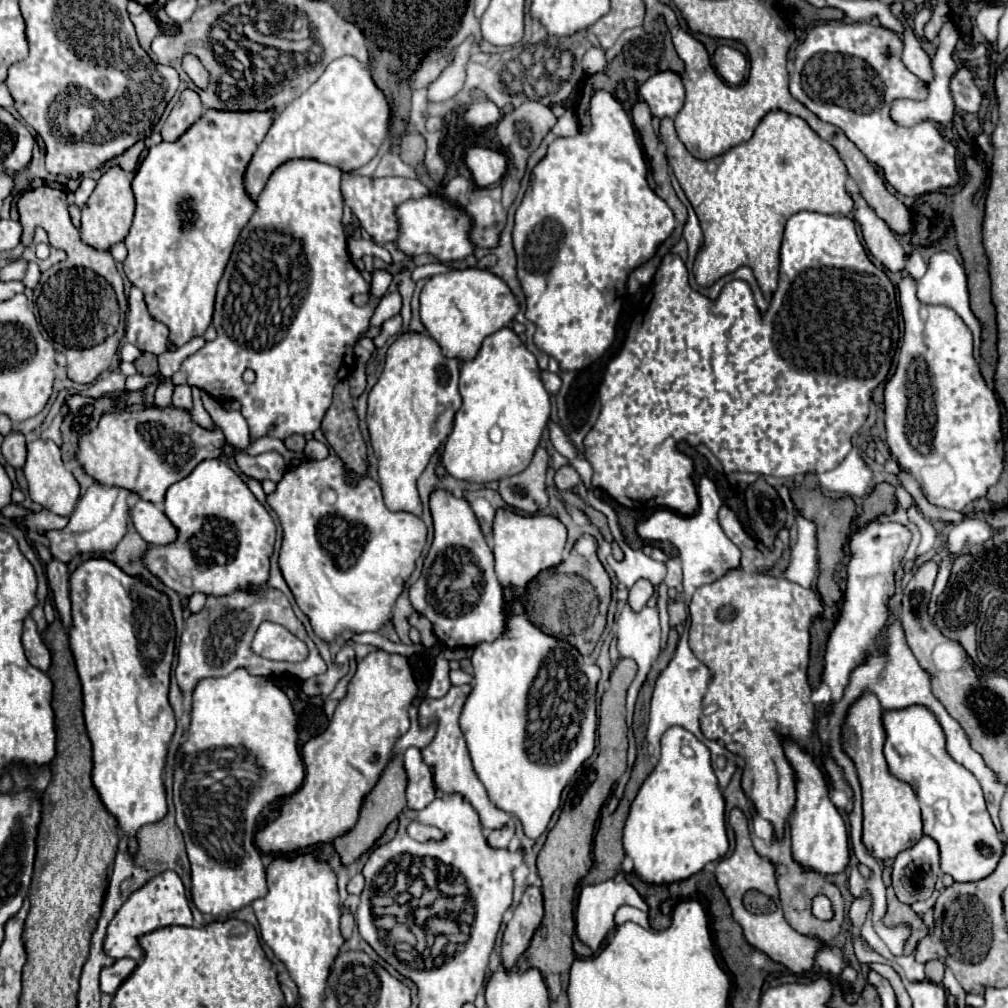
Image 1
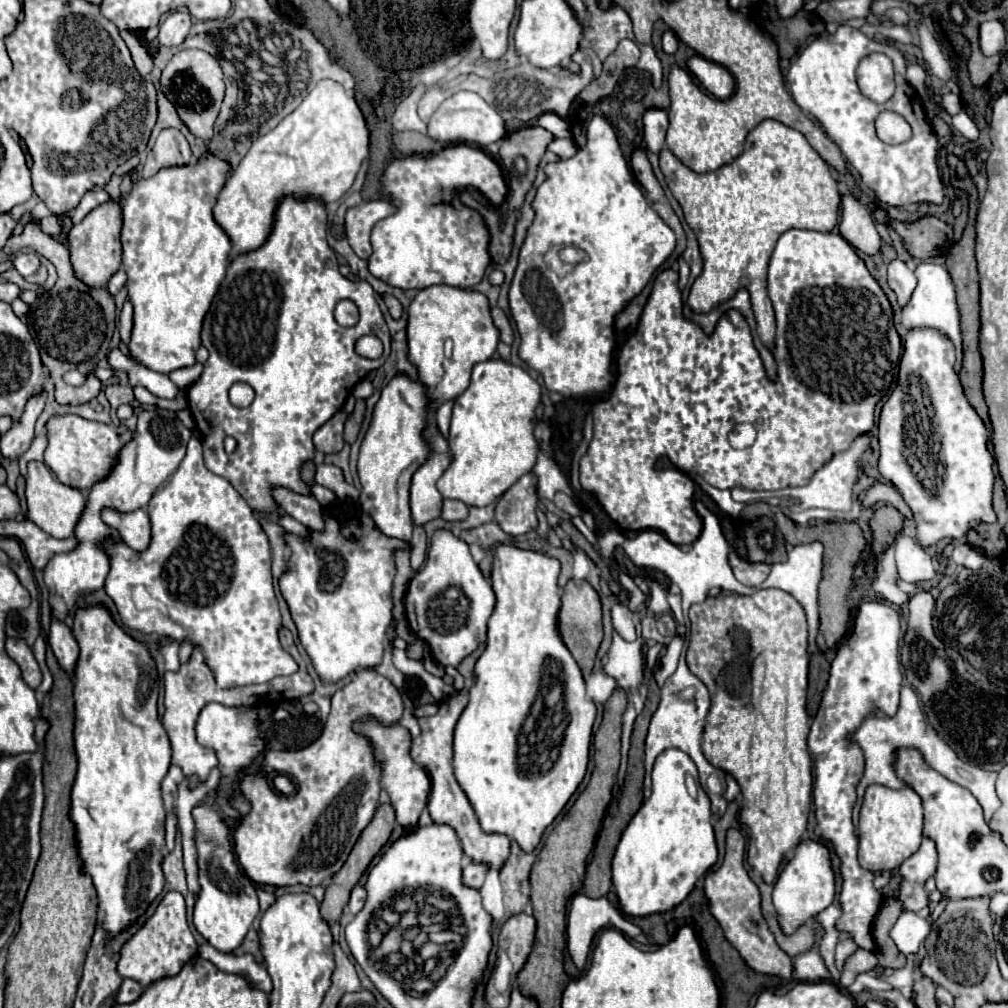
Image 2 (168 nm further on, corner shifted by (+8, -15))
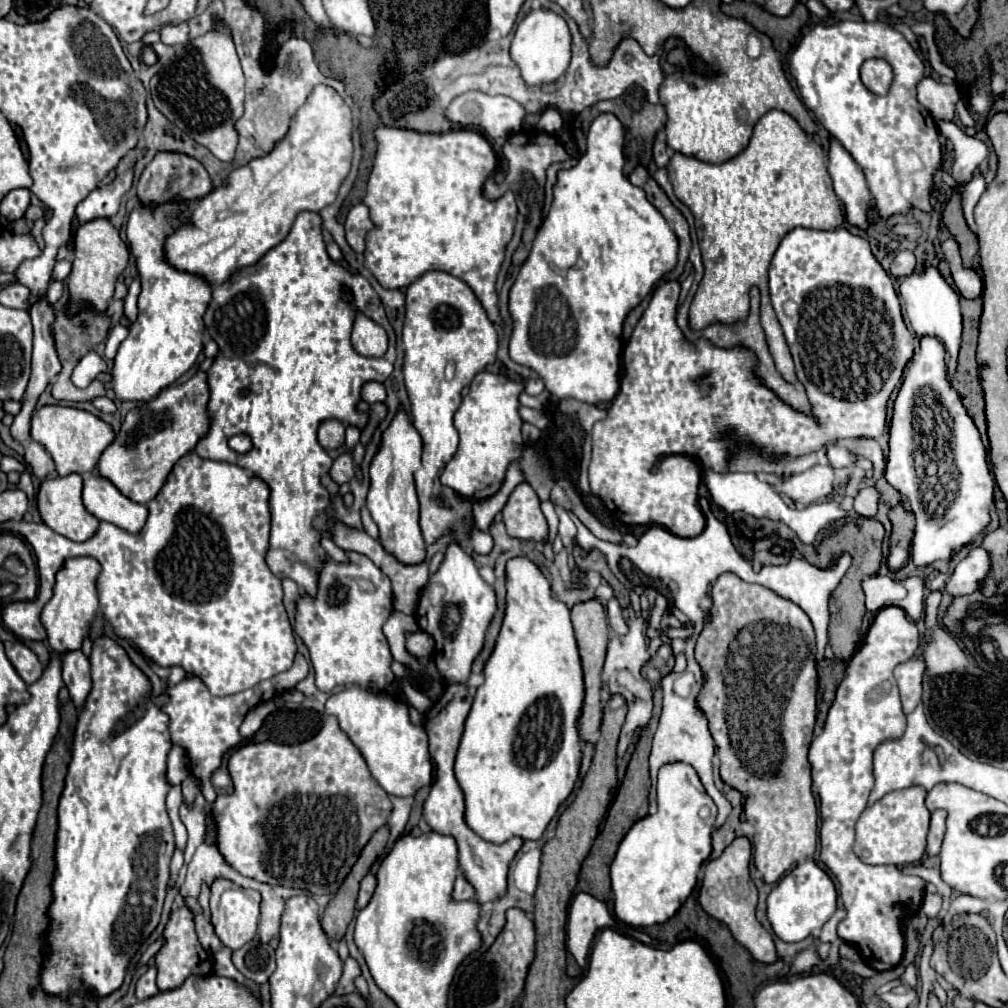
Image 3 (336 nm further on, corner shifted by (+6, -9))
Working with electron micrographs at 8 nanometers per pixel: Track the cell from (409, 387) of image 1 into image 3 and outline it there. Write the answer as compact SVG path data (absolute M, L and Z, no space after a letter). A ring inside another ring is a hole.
M399 407L393 421L383 431L379 451L369 467L371 485L367 493L367 509L379 527L381 545L407 565L419 563L425 557L425 541L419 529L419 501L413 483L413 473L421 465L421 449L421 437L413 427L409 413Z

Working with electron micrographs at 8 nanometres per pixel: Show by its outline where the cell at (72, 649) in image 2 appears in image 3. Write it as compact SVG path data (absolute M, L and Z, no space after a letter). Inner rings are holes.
M65 651L61 655L63 663L63 681L69 689L69 695L77 709L83 707L83 701L87 699L91 691L91 677L89 677L89 659L83 655L83 651Z

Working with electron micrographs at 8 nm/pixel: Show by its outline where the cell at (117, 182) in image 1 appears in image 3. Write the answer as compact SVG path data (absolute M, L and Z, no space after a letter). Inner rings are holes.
M99 217L99 219L87 221L77 227L75 239L73 239L73 251L75 251L73 269L71 269L71 275L67 281L67 289L69 289L69 297L71 297L69 313L73 313L77 309L77 303L81 299L87 299L97 311L105 311L109 299L113 297L115 281L129 261L127 245L121 241L119 231L111 225L111 221L105 217Z

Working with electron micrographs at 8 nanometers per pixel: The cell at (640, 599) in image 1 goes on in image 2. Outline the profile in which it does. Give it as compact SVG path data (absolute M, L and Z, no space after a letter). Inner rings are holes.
M615 603L611 607L611 619L613 619L613 629L625 639L625 641L633 641L635 639L635 625L633 625L633 613L621 605Z

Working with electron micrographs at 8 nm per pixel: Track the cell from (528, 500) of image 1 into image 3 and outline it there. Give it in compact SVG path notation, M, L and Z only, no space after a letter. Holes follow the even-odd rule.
M519 483L515 487L501 513L507 533L511 537L531 541L547 539L547 521L545 515L541 513L539 499L529 483Z

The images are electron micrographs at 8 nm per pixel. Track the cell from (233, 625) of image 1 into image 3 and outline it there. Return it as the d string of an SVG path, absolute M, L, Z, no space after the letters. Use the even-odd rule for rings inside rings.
M297 653L293 667L289 671L283 671L283 673L279 673L251 689L235 693L235 695L227 695L227 697L211 695L207 685L197 675L187 675L187 679L183 679L181 683L177 683L173 687L165 687L163 693L167 695L167 703L161 705L161 711L169 715L171 741L173 741L173 745L179 745L187 751L189 763L193 765L191 773L199 779L201 793L205 795L207 803L213 803L217 797L217 793L211 785L211 775L221 765L223 755L241 743L239 725L241 725L243 717L247 715L247 711L251 707L255 707L257 703L275 699L275 697L283 695L285 691L291 691L299 681L303 681L307 677L307 673L309 673L307 661L301 653Z

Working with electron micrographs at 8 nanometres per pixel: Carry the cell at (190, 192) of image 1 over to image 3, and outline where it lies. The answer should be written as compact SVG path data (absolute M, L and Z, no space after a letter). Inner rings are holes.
M175 197L155 205L137 203L129 213L127 239L137 263L141 293L137 301L139 317L129 327L129 337L121 343L113 365L113 389L121 401L153 399L161 389L193 369L203 349L203 313L211 301L213 285L197 273L175 269L165 255L165 239L179 225L189 223L189 205L191 201Z

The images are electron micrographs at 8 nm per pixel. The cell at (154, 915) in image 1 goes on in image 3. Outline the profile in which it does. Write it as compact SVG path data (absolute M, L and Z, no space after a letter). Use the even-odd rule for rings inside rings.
M179 907L173 911L167 919L167 925L163 929L163 945L155 955L155 967L157 967L157 987L159 991L169 991L179 987L191 973L195 975L207 975L213 967L211 955L201 947L197 935L195 935L195 915L189 907Z

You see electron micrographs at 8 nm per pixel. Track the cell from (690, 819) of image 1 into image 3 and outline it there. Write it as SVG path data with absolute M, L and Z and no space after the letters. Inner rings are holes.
M675 761L659 769L657 801L657 813L645 815L627 831L611 863L615 915L633 927L647 927L671 919L693 891L697 871L711 855L711 831L717 807L691 765Z

